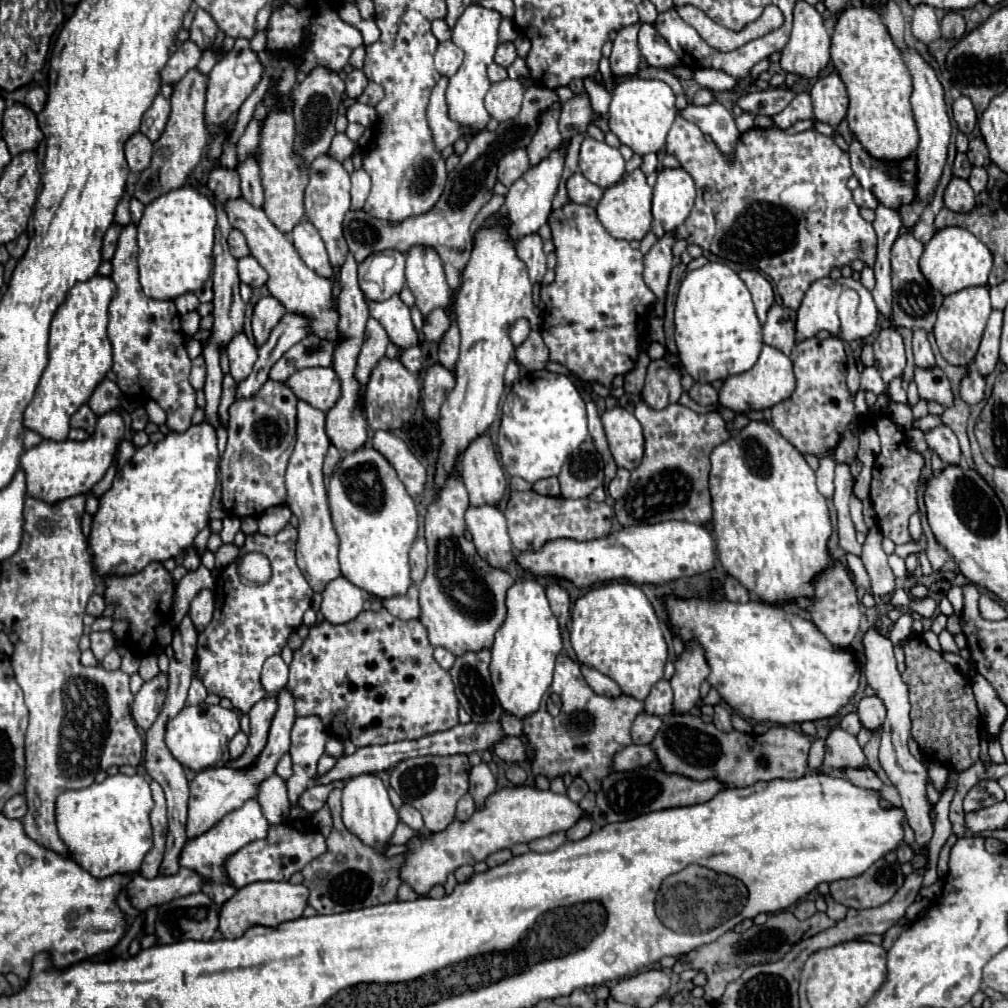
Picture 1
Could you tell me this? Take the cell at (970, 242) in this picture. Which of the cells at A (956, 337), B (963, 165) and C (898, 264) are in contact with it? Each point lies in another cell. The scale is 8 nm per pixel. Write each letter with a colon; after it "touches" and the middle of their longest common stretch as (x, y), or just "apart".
A: touches (964, 289)
B: apart
C: touches (926, 277)

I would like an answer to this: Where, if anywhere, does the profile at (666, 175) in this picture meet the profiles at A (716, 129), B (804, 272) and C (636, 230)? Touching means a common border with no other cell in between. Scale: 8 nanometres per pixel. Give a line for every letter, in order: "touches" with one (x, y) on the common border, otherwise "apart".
A: apart
B: touches (695, 195)
C: touches (651, 204)

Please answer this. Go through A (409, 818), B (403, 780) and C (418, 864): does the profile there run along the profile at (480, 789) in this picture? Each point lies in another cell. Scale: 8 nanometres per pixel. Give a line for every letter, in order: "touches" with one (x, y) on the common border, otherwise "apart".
A: apart
B: touches (468, 779)
C: touches (485, 801)

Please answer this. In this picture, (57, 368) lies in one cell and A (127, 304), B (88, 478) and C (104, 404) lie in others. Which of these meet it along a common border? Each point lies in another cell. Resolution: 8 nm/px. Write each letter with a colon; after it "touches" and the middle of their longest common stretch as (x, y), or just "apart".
A: touches (107, 323)
B: touches (55, 441)
C: touches (95, 387)

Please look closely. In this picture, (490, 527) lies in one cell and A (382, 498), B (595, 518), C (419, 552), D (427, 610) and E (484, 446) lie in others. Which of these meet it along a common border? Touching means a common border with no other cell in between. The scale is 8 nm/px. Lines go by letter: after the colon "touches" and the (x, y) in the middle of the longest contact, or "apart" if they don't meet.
A: apart
B: touches (508, 533)
C: apart
D: touches (484, 559)
E: touches (483, 505)

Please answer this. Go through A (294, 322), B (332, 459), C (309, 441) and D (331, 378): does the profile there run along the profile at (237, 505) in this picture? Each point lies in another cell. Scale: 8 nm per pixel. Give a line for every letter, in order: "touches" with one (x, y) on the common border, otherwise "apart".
A: touches (255, 393)
B: apart
C: touches (291, 453)
D: touches (291, 390)

